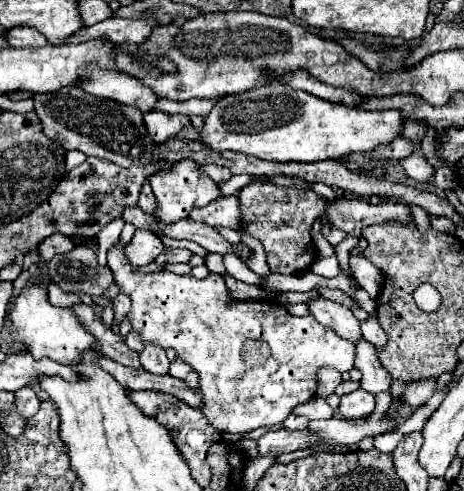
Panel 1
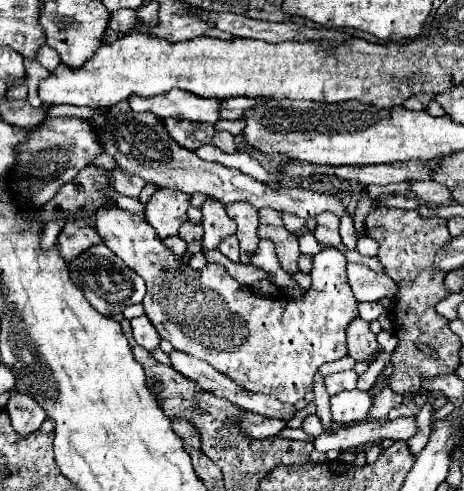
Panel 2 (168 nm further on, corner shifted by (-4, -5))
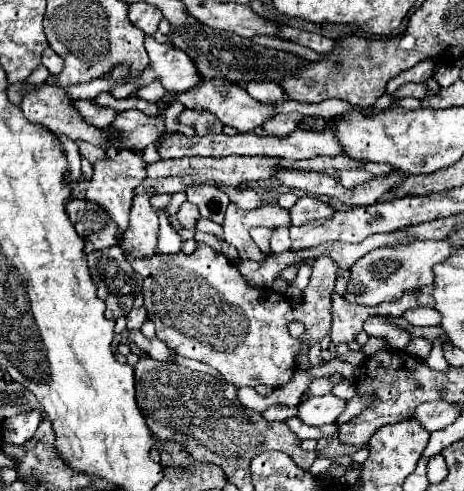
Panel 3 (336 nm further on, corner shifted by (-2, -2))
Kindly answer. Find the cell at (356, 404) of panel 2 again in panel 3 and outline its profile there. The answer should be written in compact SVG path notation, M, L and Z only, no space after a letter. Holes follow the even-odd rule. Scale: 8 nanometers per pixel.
M332 393L322 395L322 397L308 397L302 401L296 409L296 417L302 419L306 425L328 425L336 423L336 417L344 411L344 401L334 397Z

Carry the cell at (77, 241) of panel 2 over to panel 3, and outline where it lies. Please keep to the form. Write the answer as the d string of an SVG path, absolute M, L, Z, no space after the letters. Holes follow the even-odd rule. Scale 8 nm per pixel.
M70 197L66 203L66 213L76 233L84 239L86 253L94 253L118 243L118 229L114 227L114 219L110 219L110 215L106 215L98 203Z

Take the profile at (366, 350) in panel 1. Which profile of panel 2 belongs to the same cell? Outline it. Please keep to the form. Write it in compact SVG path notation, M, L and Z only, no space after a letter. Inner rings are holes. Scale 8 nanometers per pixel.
M356 318L348 326L348 352L356 362L374 362L380 356L380 344L376 342L376 334L370 332L368 322Z

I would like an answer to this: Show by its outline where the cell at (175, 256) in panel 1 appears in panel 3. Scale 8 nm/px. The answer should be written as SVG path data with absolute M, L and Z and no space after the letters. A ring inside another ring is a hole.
M184 201L182 207L180 207L180 211L178 211L178 221L180 221L186 229L194 229L194 223L196 223L198 217L200 217L198 207L192 205L190 201Z

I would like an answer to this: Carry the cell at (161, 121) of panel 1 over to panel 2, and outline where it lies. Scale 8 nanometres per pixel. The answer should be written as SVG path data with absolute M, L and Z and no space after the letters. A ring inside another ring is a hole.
M166 118L162 122L168 134L172 136L172 140L188 150L198 150L200 146L208 144L214 134L214 126L206 122L188 122L176 118Z

